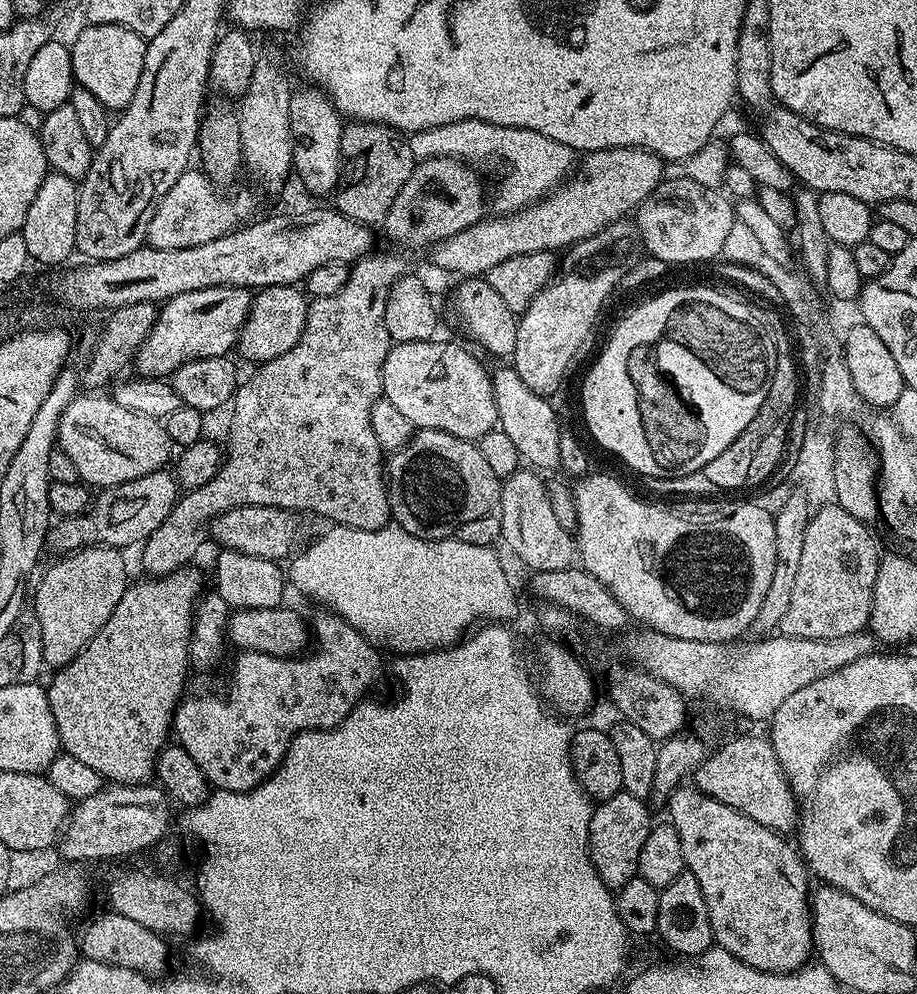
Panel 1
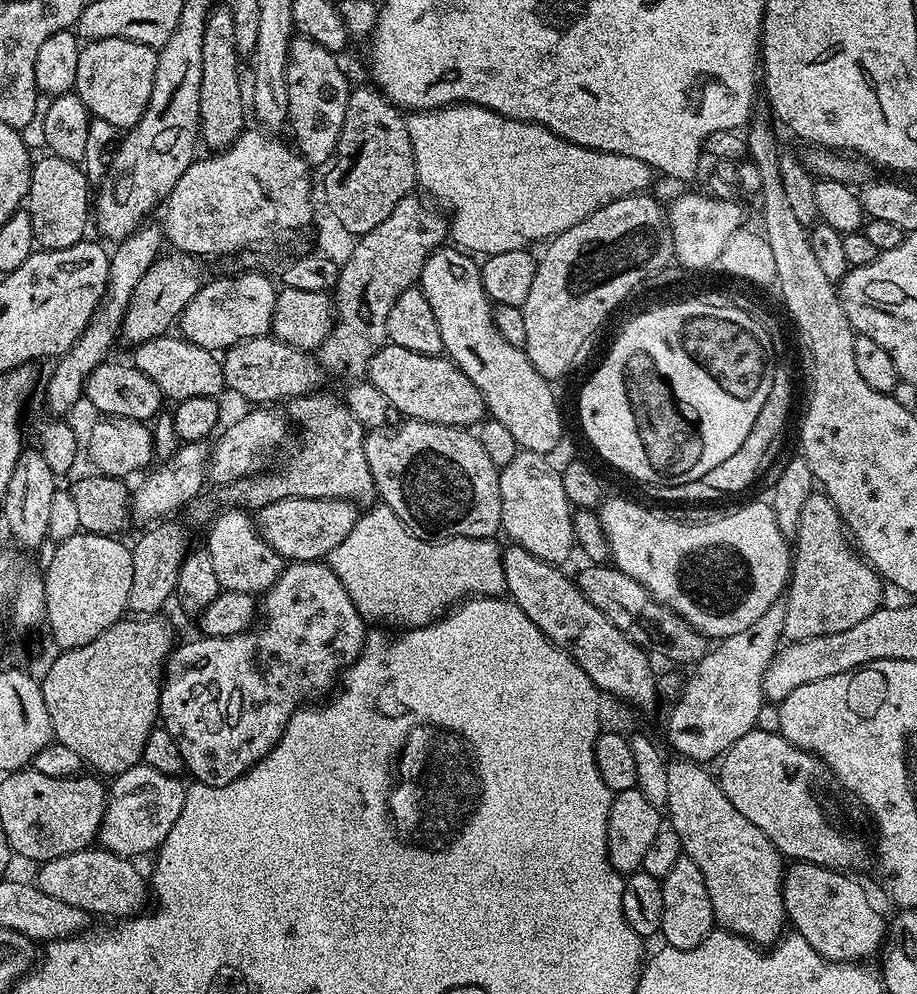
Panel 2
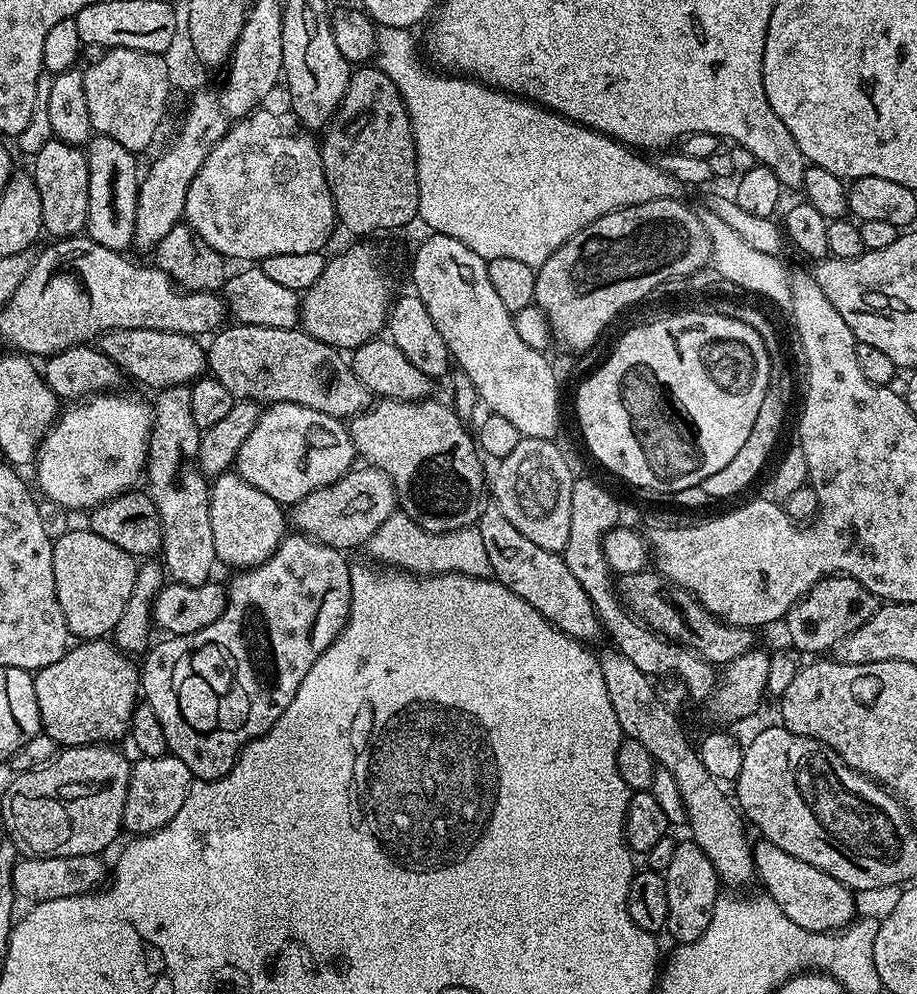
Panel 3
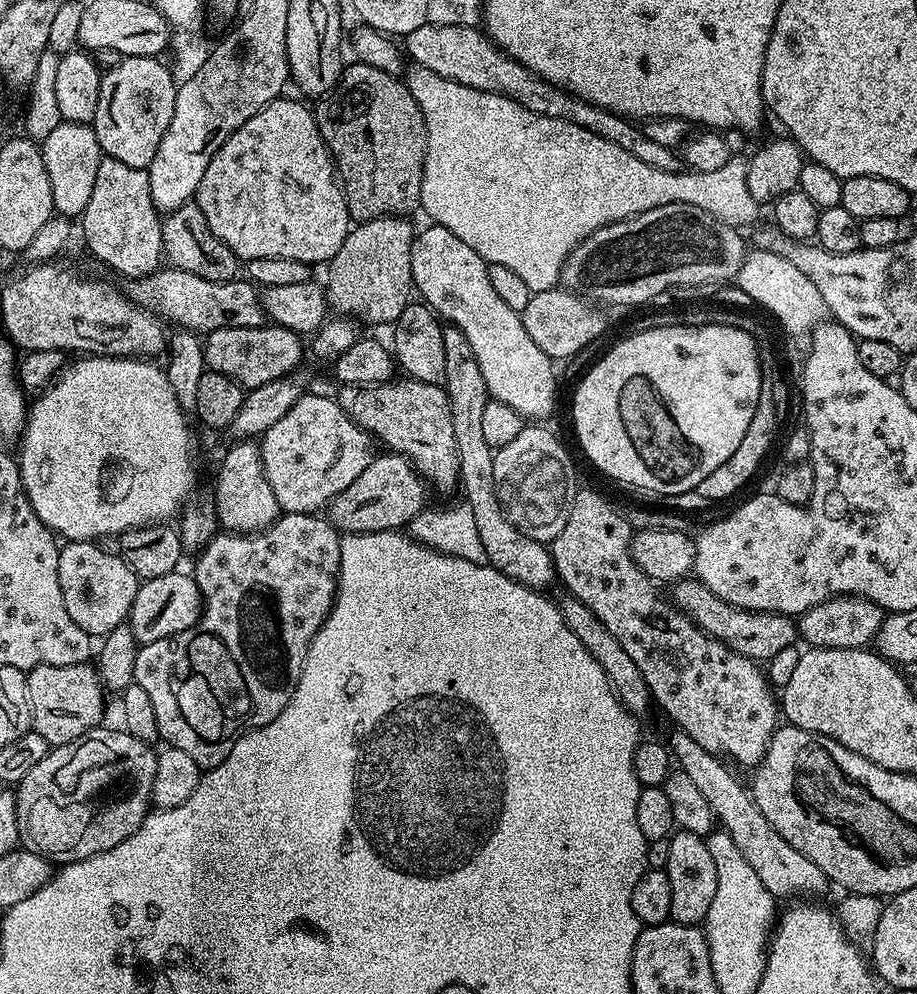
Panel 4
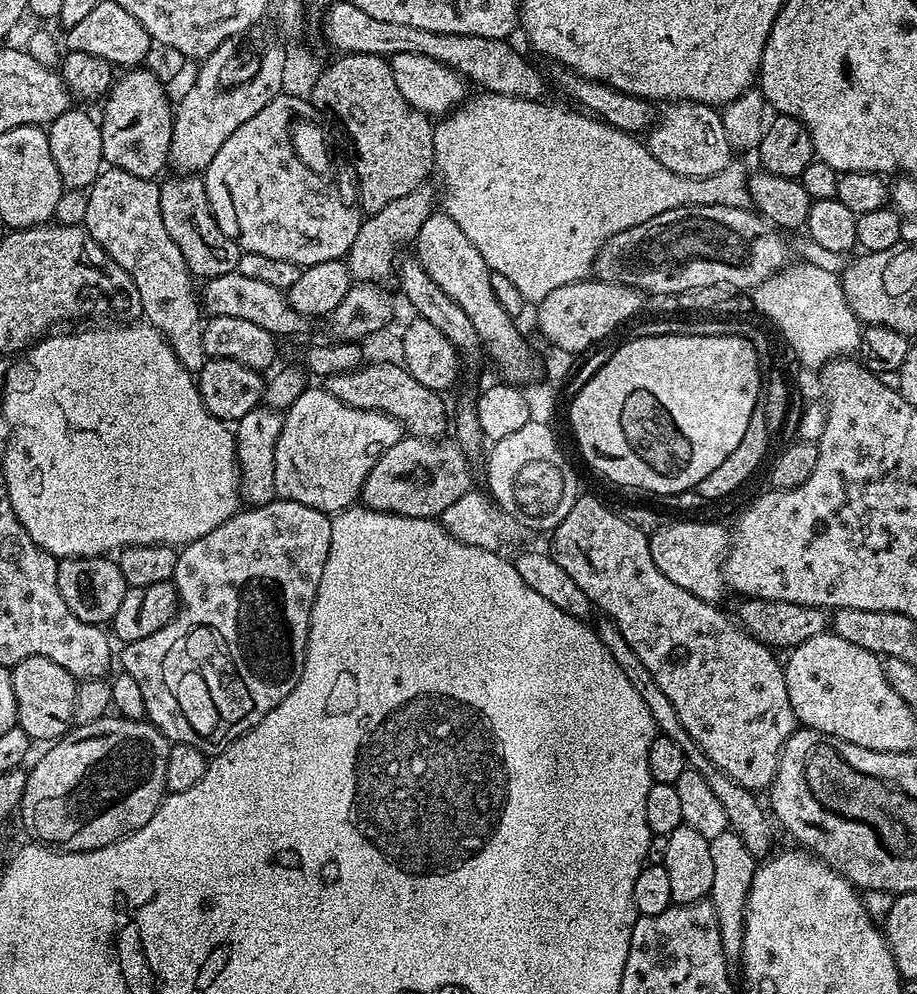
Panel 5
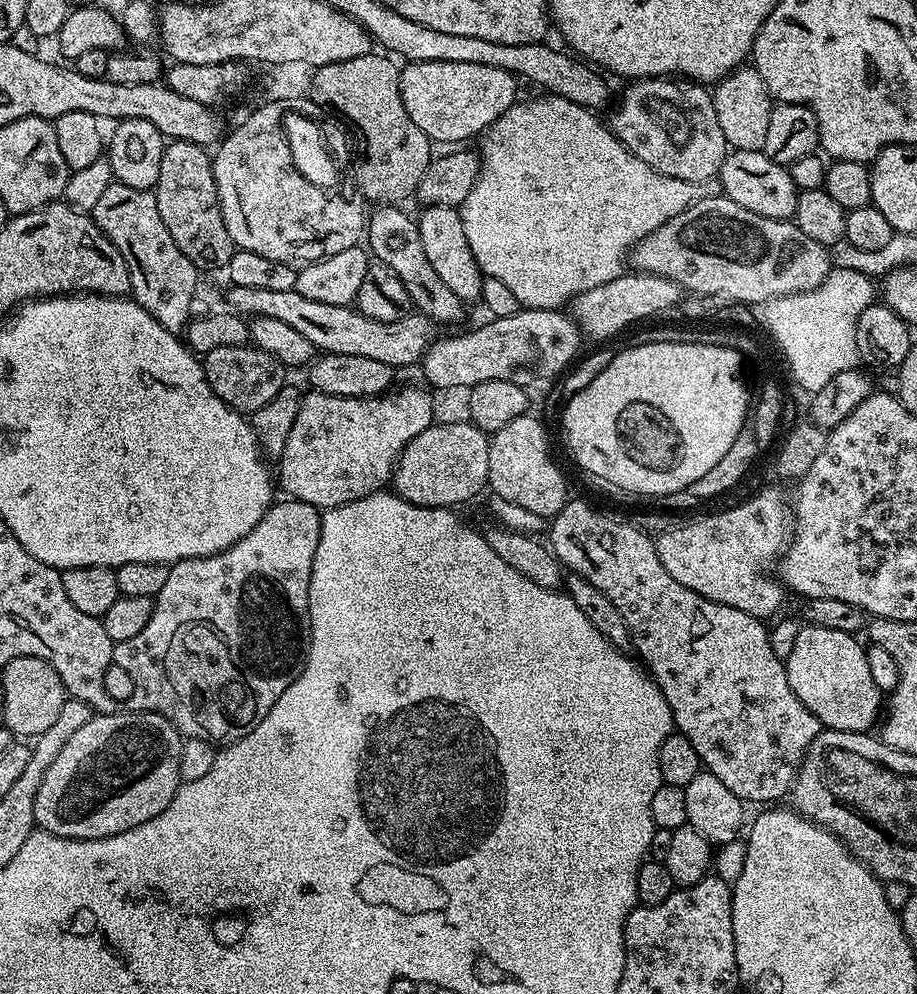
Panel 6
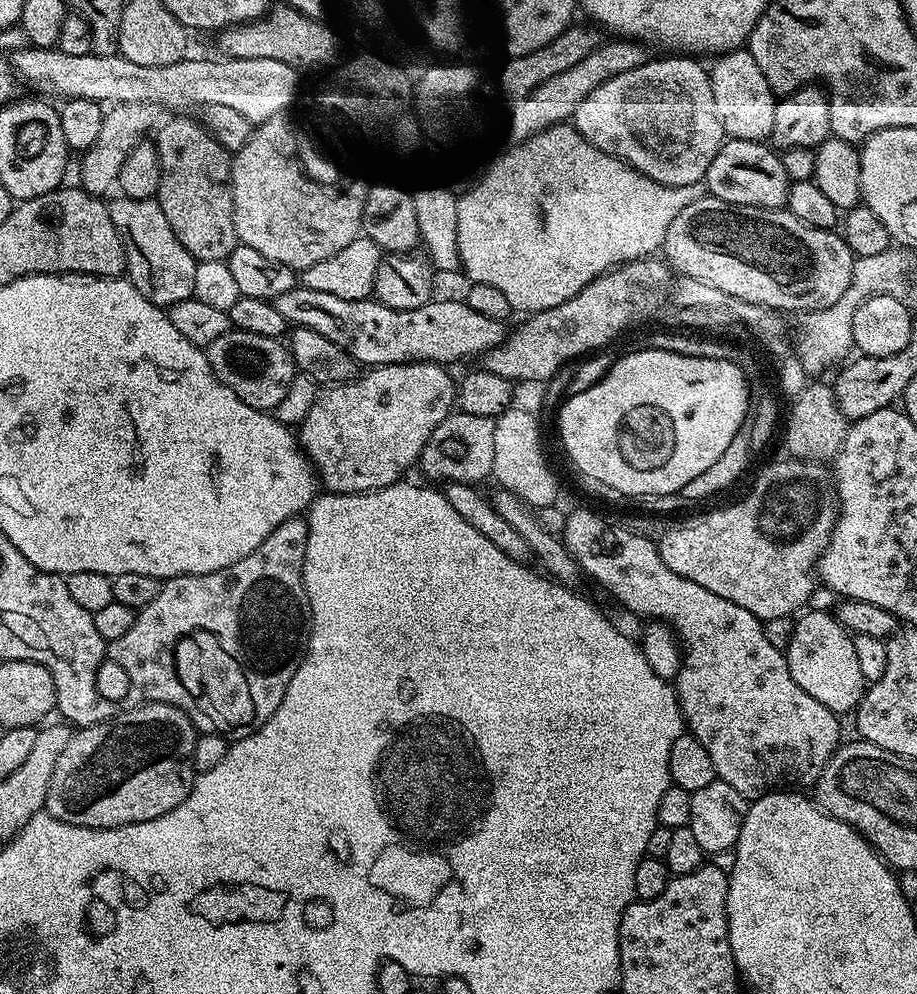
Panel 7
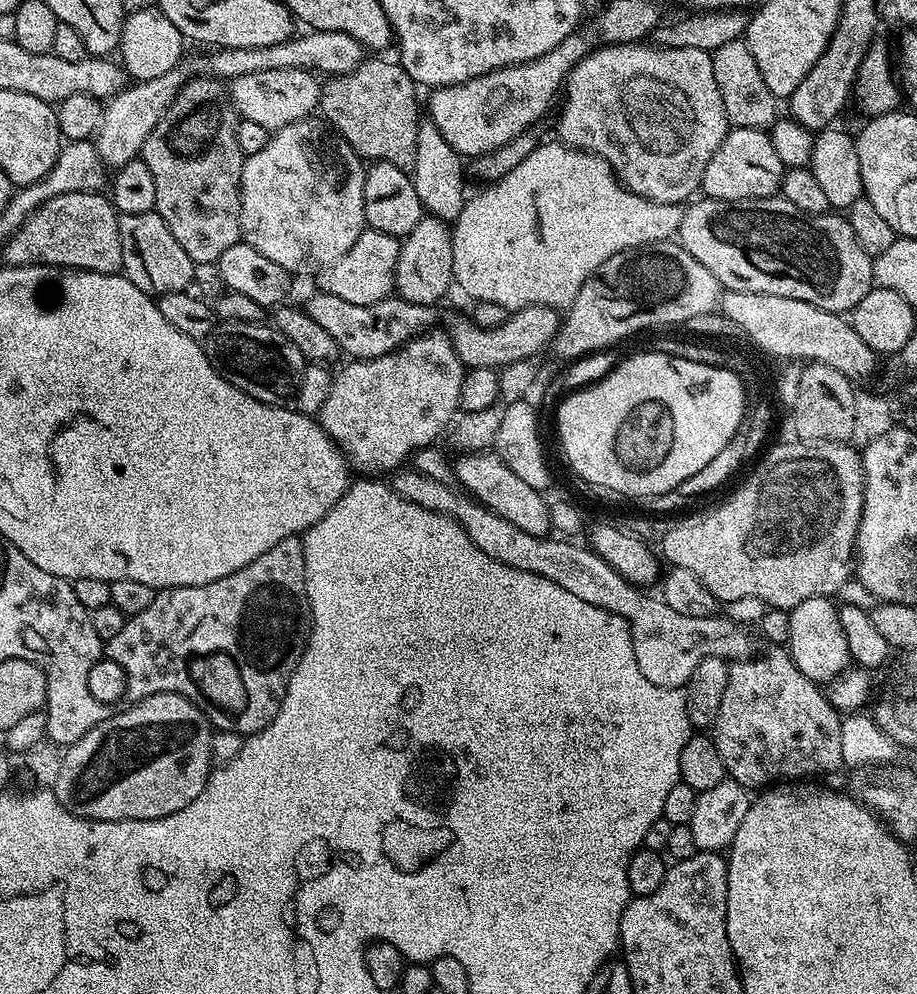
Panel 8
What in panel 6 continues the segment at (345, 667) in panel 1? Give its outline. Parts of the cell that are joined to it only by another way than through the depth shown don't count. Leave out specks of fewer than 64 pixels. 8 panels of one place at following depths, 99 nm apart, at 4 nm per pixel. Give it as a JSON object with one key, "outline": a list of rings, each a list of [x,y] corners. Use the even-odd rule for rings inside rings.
{"outline":[[[291,498],[277,499],[266,510],[262,522],[250,530],[234,546],[222,550],[213,556],[199,556],[189,560],[180,560],[171,565],[166,578],[166,586],[154,598],[150,622],[142,628],[141,633],[134,638],[126,639],[113,647],[113,663],[122,666],[130,673],[134,681],[134,693],[126,701],[129,711],[154,712],[162,714],[170,721],[186,738],[198,737],[209,740],[215,744],[232,743],[241,740],[266,714],[270,714],[270,706],[282,698],[282,690],[290,686],[298,678],[298,674],[304,668],[306,659],[306,637],[308,636],[308,587],[310,586],[310,574],[312,573],[312,559],[314,552],[318,550],[318,538],[320,537],[321,509],[316,508],[310,502],[302,502]]]}

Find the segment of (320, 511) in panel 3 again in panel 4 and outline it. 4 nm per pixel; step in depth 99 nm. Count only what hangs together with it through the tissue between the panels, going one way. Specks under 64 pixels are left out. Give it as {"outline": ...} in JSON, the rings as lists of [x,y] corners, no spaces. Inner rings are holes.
{"outline":[[[399,454],[373,455],[370,466],[346,486],[332,500],[330,519],[341,533],[390,532],[403,529],[420,512],[424,511],[426,481],[406,457]]]}

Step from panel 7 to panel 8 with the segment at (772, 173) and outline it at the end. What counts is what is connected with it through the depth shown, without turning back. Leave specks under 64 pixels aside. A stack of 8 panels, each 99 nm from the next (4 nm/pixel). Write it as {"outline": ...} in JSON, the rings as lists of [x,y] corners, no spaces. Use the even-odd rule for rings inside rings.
{"outline":[[[732,128],[722,146],[714,150],[710,166],[706,166],[702,192],[714,200],[757,200],[779,193],[786,169],[774,150],[771,135],[763,128]]]}

